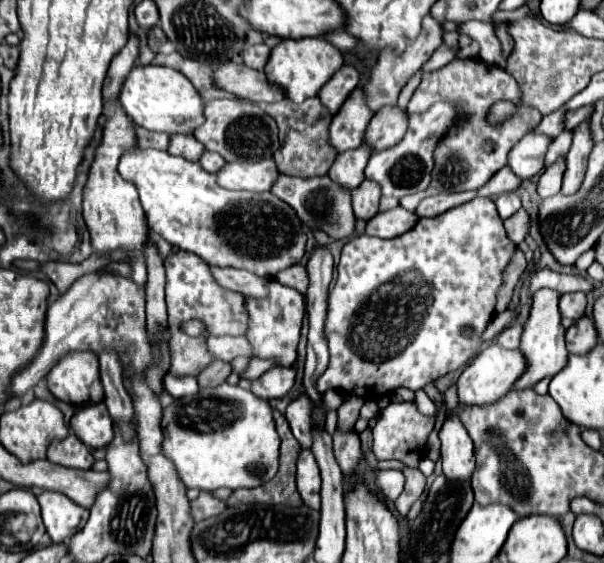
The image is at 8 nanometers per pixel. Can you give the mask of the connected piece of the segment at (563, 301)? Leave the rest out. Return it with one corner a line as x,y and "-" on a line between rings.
566,293
560,297
560,313
562,317
570,317
570,319
580,319
584,315
586,309
586,295
584,293

